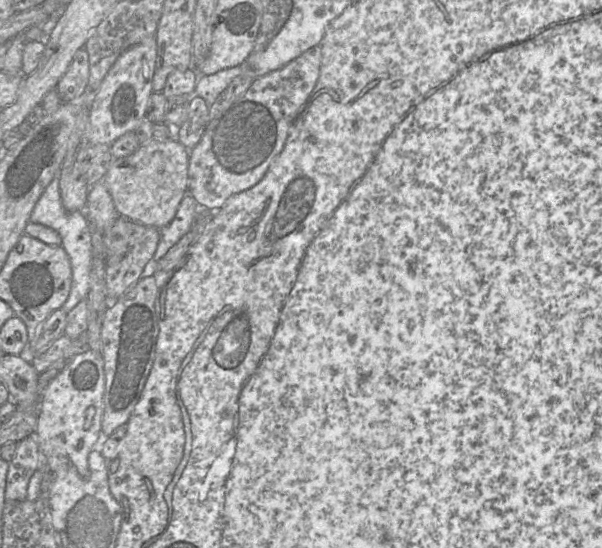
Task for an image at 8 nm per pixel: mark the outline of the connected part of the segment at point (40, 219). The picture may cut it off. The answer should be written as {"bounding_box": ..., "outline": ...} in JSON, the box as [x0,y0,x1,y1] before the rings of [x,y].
{"bounding_box":[29,173,92,314],"outline":[[[60,173],[53,178],[35,204],[29,222],[50,227],[62,238],[61,246],[68,254],[72,268],[70,294],[61,308],[68,314],[80,301],[85,300],[89,293],[92,268],[91,224],[86,217],[86,210],[69,212],[65,209],[61,201],[59,182]]]}

